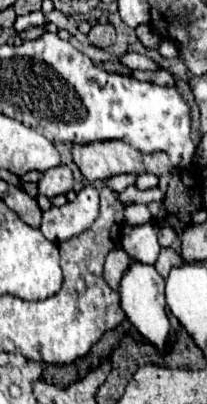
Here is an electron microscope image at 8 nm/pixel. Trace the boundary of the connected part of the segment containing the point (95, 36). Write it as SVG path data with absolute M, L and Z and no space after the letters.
M94 25L88 33L88 43L94 45L94 47L100 47L100 49L106 49L110 47L114 41L114 27L112 25Z

